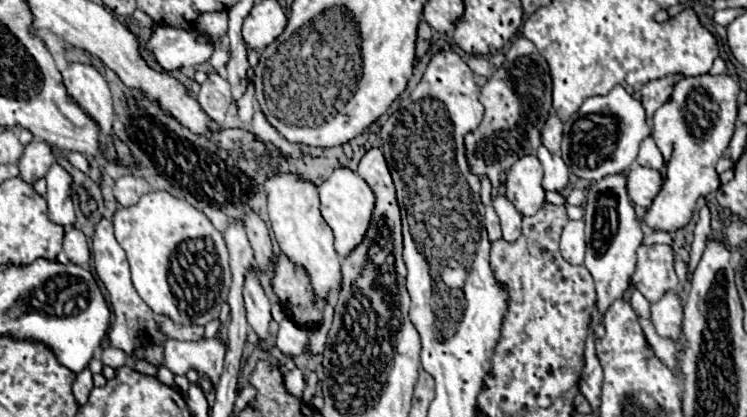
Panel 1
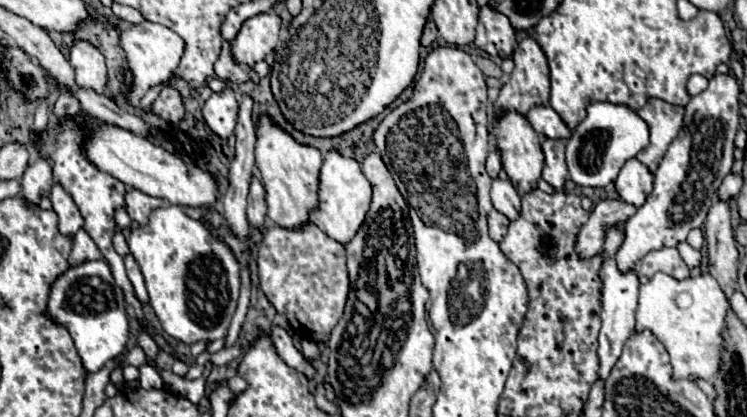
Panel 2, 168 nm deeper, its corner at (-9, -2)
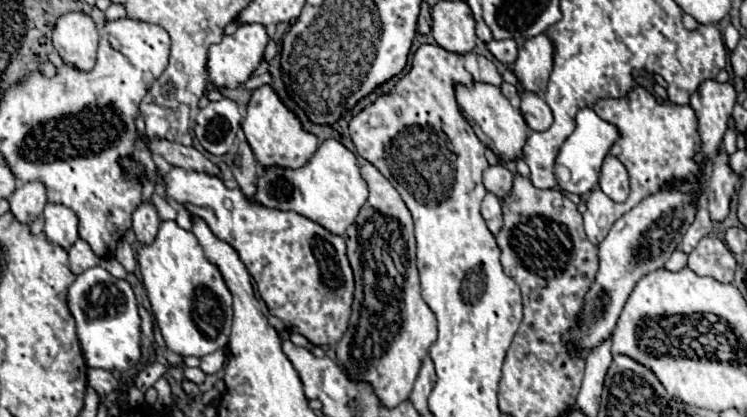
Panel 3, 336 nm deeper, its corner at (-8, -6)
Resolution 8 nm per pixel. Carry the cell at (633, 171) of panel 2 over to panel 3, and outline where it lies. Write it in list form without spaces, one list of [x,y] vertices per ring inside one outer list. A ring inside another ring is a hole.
[[[605,158],[599,188],[615,202],[625,202],[625,198],[629,198],[629,172],[625,170],[625,166],[621,166],[621,162],[617,162],[617,158]]]

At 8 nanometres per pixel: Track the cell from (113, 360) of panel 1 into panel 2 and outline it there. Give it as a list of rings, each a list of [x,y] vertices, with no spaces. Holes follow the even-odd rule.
[[[142,366],[140,368],[140,386],[144,390],[152,390],[152,388],[162,388],[164,382],[152,366]]]

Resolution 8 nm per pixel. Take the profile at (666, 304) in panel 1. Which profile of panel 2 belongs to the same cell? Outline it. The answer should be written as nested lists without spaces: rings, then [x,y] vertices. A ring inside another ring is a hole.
[[[656,272],[646,284],[640,284],[636,332],[650,330],[666,348],[674,380],[712,380],[720,368],[720,356],[724,352],[722,334],[726,330],[728,312],[730,302],[726,294],[708,272],[684,280]]]

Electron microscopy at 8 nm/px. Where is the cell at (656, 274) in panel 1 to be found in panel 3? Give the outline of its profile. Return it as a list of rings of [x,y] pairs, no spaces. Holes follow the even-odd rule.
[[[675,250],[673,254],[671,254],[671,258],[665,262],[665,270],[669,270],[669,272],[677,272],[677,270],[683,270],[687,266],[687,254],[685,252],[681,252],[681,250]]]

